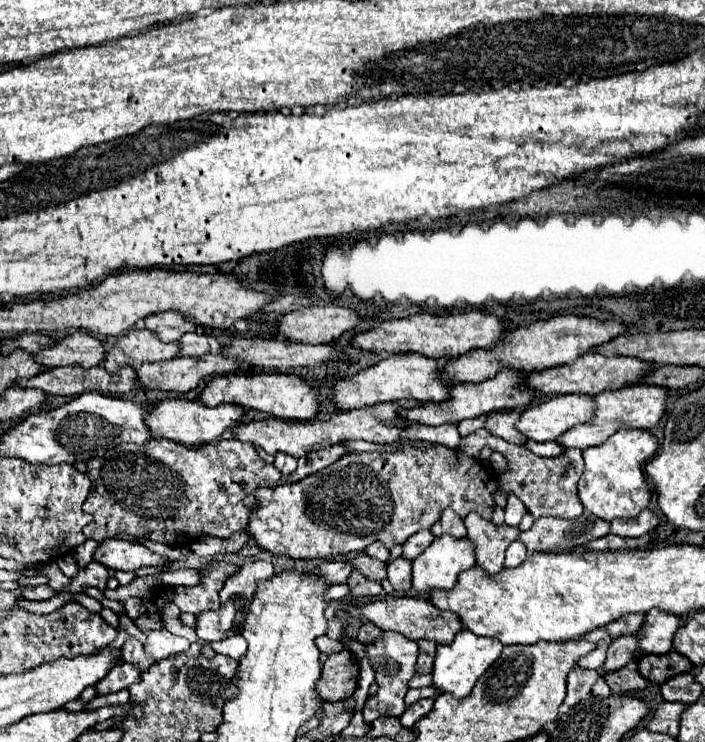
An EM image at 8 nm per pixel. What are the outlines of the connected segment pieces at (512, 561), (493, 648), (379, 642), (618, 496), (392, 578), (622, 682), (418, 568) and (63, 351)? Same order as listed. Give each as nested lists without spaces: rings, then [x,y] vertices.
[[[515,540],[515,542],[509,544],[509,548],[507,548],[507,552],[505,552],[505,568],[515,568],[515,566],[519,566],[525,558],[527,558],[527,548],[525,548],[519,540]]]
[[[461,630],[455,640],[447,646],[437,646],[437,654],[433,660],[433,682],[431,686],[435,686],[439,692],[443,694],[451,694],[455,698],[465,698],[469,696],[473,684],[477,682],[477,678],[499,658],[503,650],[503,644],[495,638],[485,638],[485,636],[475,636],[469,630]]]
[[[385,632],[383,638],[377,638],[371,646],[367,646],[367,658],[371,662],[371,668],[375,670],[375,682],[379,684],[379,692],[371,696],[363,708],[363,718],[367,724],[395,716],[399,718],[405,712],[405,692],[409,690],[407,682],[415,676],[415,658],[417,658],[417,642],[407,640],[399,632]]]
[[[621,428],[603,444],[585,448],[585,472],[579,480],[579,498],[585,510],[607,522],[615,518],[635,518],[641,510],[645,510],[651,500],[651,490],[645,482],[643,466],[653,458],[657,446],[657,438],[649,430]]]
[[[397,558],[387,564],[387,580],[393,584],[397,592],[409,592],[411,590],[411,562],[405,558]]]
[[[629,662],[627,666],[623,666],[623,670],[615,670],[611,674],[605,674],[605,682],[609,684],[609,688],[615,694],[627,694],[633,690],[647,688],[647,680],[639,674],[635,662]]]
[[[449,534],[435,538],[431,546],[413,560],[413,590],[421,596],[429,596],[433,590],[453,590],[463,570],[475,566],[475,552],[467,538],[451,538]]]
[[[75,332],[63,338],[61,342],[57,342],[53,348],[35,354],[39,364],[51,368],[71,366],[71,364],[81,364],[83,368],[101,366],[105,356],[107,356],[105,344],[87,332]]]

